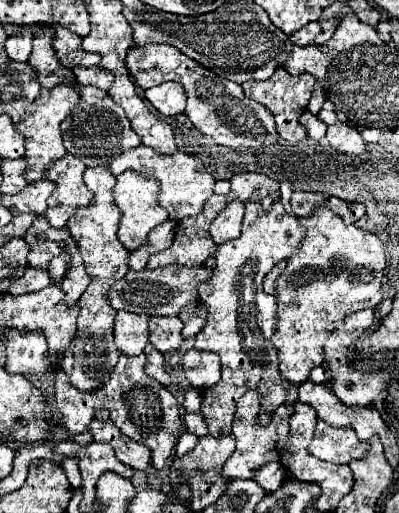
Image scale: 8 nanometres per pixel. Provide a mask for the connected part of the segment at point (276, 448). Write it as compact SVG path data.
M256 390L244 394L238 402L238 410L234 416L234 424L232 424L232 436L236 438L236 452L228 458L228 462L222 468L224 478L244 478L244 480L252 480L256 476L256 472L274 460L282 458L284 452L284 444L290 432L288 420L294 414L294 404L282 404L276 412L272 412L272 418L266 426L260 426L256 422L256 414L260 414L260 394L256 394Z

